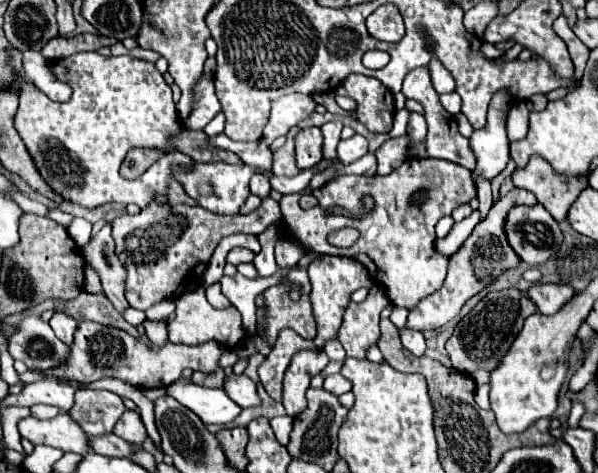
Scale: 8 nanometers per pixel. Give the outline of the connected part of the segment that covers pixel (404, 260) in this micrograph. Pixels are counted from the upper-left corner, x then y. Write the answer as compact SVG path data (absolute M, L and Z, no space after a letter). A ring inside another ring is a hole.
M406 157L406 161L390 175L342 175L324 187L284 195L280 209L288 231L300 243L312 251L360 261L368 269L370 277L386 287L386 295L390 297L392 305L412 311L424 297L438 291L446 277L448 257L434 249L434 225L444 215L450 215L454 207L470 203L474 197L478 197L478 189L474 185L472 171L466 167L442 159ZM302 195L314 195L318 205L302 209ZM364 195L374 197L376 207L370 213L362 209L360 201ZM330 207L344 207L350 215L330 215ZM344 227L358 229L360 239L346 249L330 245L328 235Z

